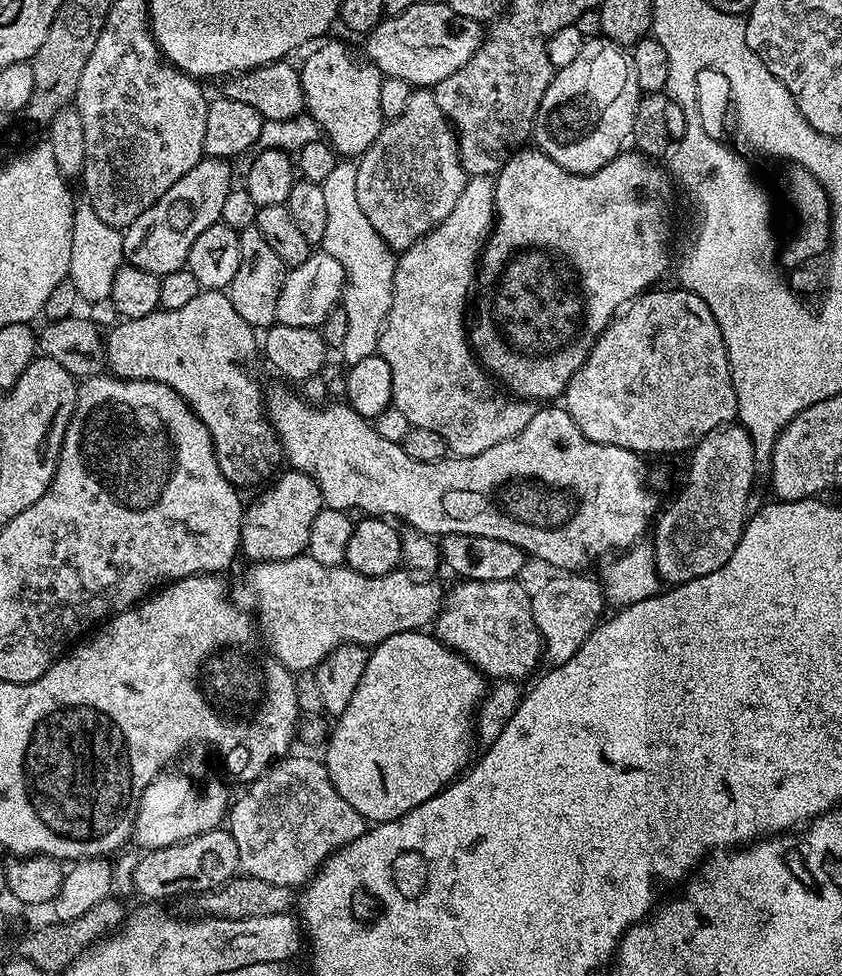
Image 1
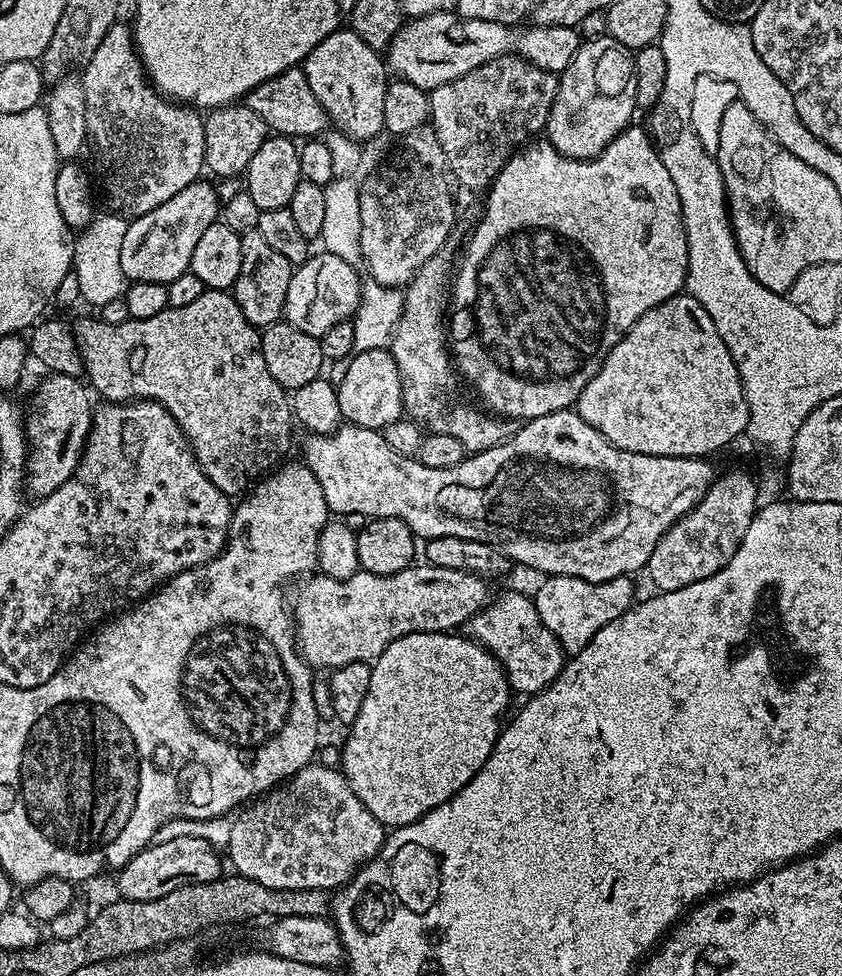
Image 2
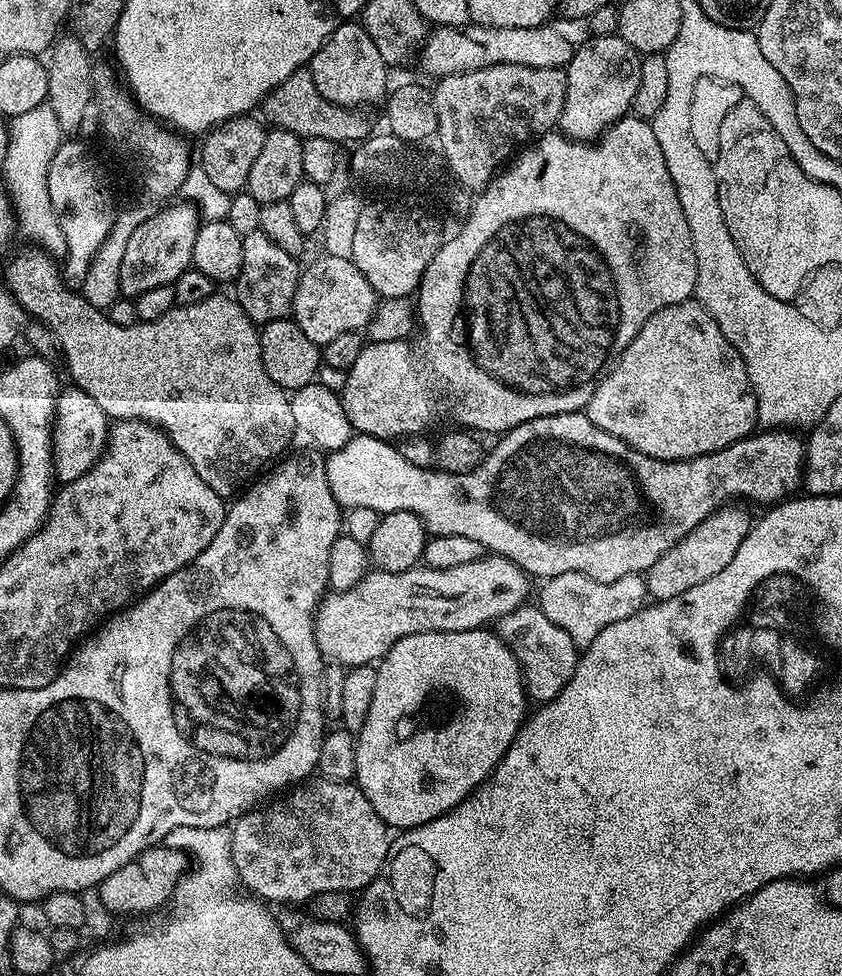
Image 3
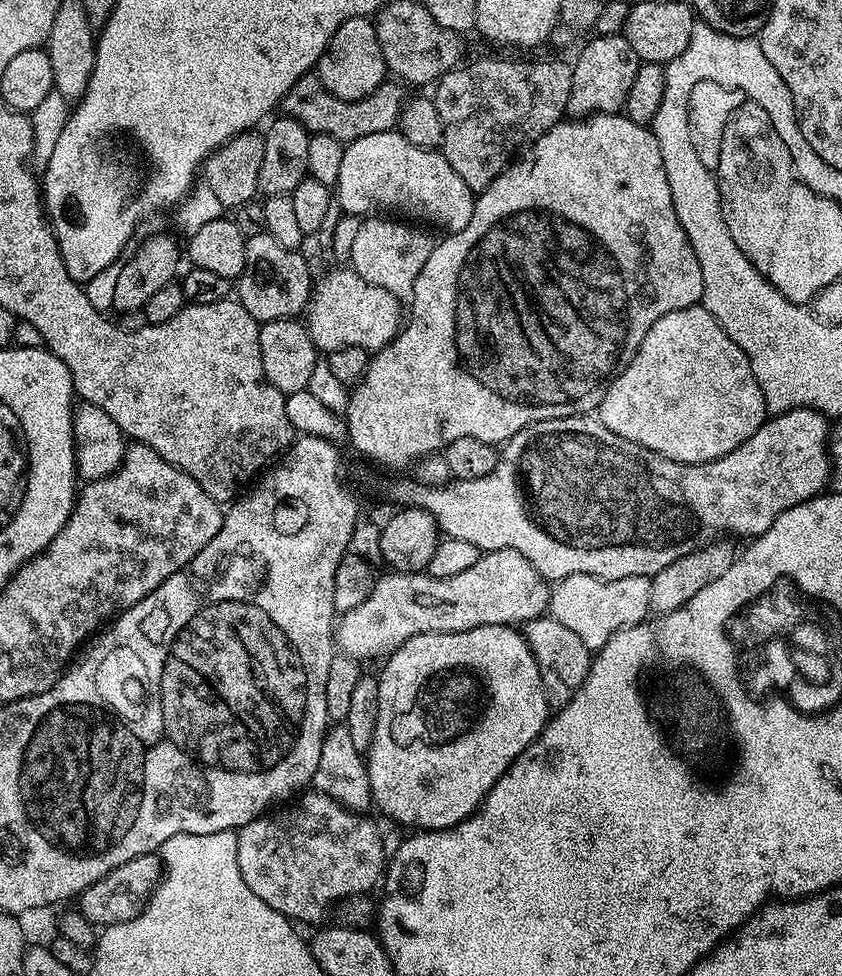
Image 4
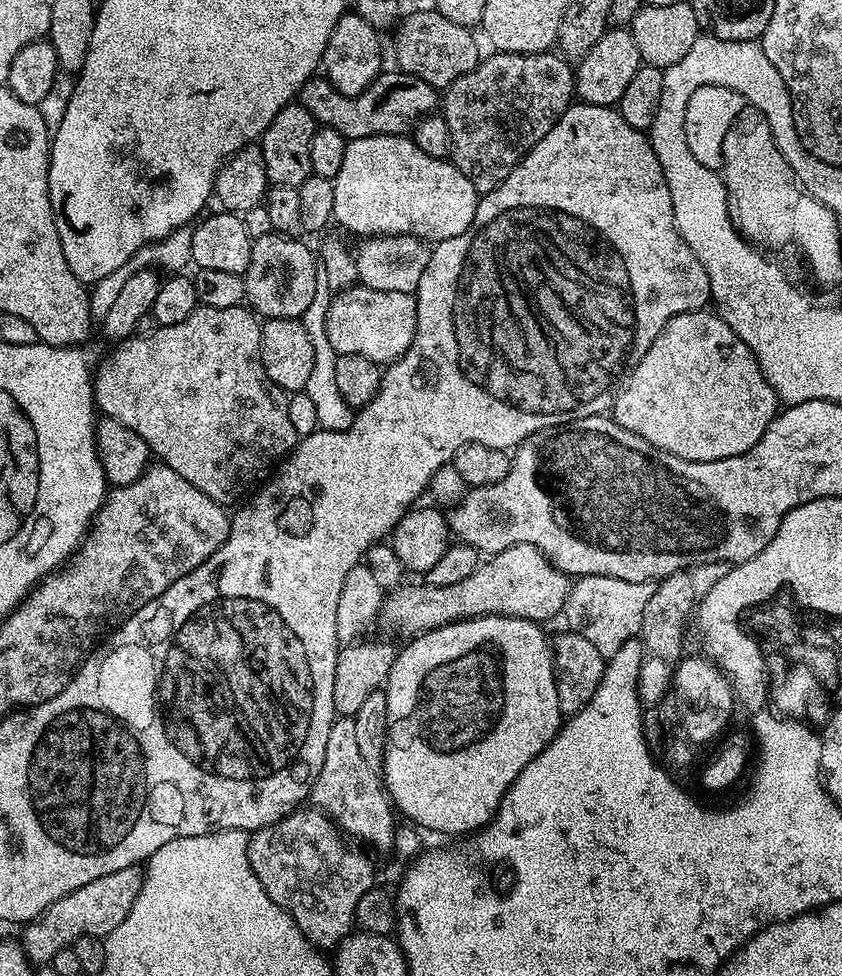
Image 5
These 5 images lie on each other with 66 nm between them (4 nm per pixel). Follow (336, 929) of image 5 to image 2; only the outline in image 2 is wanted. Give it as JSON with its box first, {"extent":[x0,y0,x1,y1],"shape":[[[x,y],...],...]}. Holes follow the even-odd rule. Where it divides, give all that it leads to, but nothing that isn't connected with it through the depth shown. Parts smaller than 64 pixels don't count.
{"extent":[226,762,386,891],"shape":[[[319,762],[307,764],[302,770],[296,772],[286,781],[281,781],[276,787],[271,788],[269,792],[261,797],[257,797],[251,801],[246,807],[243,807],[238,813],[238,818],[232,820],[230,830],[230,838],[226,845],[226,851],[230,856],[230,860],[239,875],[248,877],[259,882],[262,886],[278,890],[300,890],[300,889],[322,889],[324,891],[334,890],[349,882],[359,868],[364,863],[368,863],[373,857],[379,855],[383,848],[384,837],[386,835],[385,825],[378,822],[376,818],[358,801],[358,796],[350,790],[348,780],[345,779],[343,773],[339,769],[328,768]]]}

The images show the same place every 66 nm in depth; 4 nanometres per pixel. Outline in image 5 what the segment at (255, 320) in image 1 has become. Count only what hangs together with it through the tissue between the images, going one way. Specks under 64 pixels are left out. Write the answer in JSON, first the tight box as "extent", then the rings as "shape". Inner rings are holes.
{"extent":[243,232,318,320],"shape":[[[280,232],[262,234],[262,238],[252,241],[250,266],[243,275],[244,299],[247,307],[264,320],[286,318],[300,320],[307,308],[318,296],[318,256],[303,244],[303,239],[284,236]]]}

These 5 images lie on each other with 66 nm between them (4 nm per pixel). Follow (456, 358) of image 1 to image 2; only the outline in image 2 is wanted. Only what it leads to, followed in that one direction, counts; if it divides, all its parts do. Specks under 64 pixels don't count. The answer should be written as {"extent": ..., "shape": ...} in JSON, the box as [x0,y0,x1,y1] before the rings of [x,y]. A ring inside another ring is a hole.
{"extent":[390,258,518,453],"shape":[[[435,258],[426,261],[421,268],[417,269],[412,280],[407,283],[404,292],[404,309],[391,338],[390,351],[398,366],[398,374],[402,382],[404,412],[429,433],[450,434],[450,438],[458,438],[458,442],[462,442],[462,446],[469,453],[490,450],[508,439],[509,436],[513,436],[518,424],[515,419],[489,414],[483,407],[475,408],[474,405],[467,404],[466,401],[456,397],[458,373],[446,331],[446,313],[450,308],[450,268],[447,268],[441,260]]]}

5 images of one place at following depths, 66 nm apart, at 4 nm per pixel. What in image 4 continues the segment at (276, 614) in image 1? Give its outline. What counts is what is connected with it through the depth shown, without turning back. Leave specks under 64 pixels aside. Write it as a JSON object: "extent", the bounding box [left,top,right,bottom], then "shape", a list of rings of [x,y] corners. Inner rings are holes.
{"extent":[334,548,552,662],"shape":[[[509,548],[481,554],[478,562],[470,566],[470,570],[462,570],[462,574],[454,574],[451,578],[434,578],[428,575],[427,571],[398,572],[392,570],[387,574],[389,576],[382,577],[381,575],[375,581],[369,596],[364,601],[343,613],[334,632],[334,640],[339,651],[359,662],[372,660],[375,656],[387,658],[418,634],[461,632],[491,624],[523,626],[528,621],[545,615],[552,597],[549,581],[545,580],[542,574],[538,574],[538,570],[534,570],[534,566],[525,556],[518,554],[518,550]]]}

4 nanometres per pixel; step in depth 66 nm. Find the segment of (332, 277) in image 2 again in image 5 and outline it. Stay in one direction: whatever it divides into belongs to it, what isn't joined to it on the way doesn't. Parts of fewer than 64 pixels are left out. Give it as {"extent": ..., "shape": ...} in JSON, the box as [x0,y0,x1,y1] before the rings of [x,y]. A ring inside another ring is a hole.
{"extent":[325,286,416,366],"shape":[[[353,286],[335,293],[325,316],[326,338],[337,354],[362,354],[381,366],[397,360],[412,345],[416,333],[416,298],[413,293],[390,293]]]}

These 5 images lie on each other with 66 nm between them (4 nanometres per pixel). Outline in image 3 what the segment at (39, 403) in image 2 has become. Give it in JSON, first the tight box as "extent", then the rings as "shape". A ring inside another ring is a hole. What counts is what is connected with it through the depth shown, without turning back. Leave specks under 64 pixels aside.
{"extent":[52,386,110,485],"shape":[[[68,386],[56,398],[56,414],[52,426],[52,463],[54,476],[61,485],[82,478],[97,464],[106,450],[110,417],[81,388]]]}

